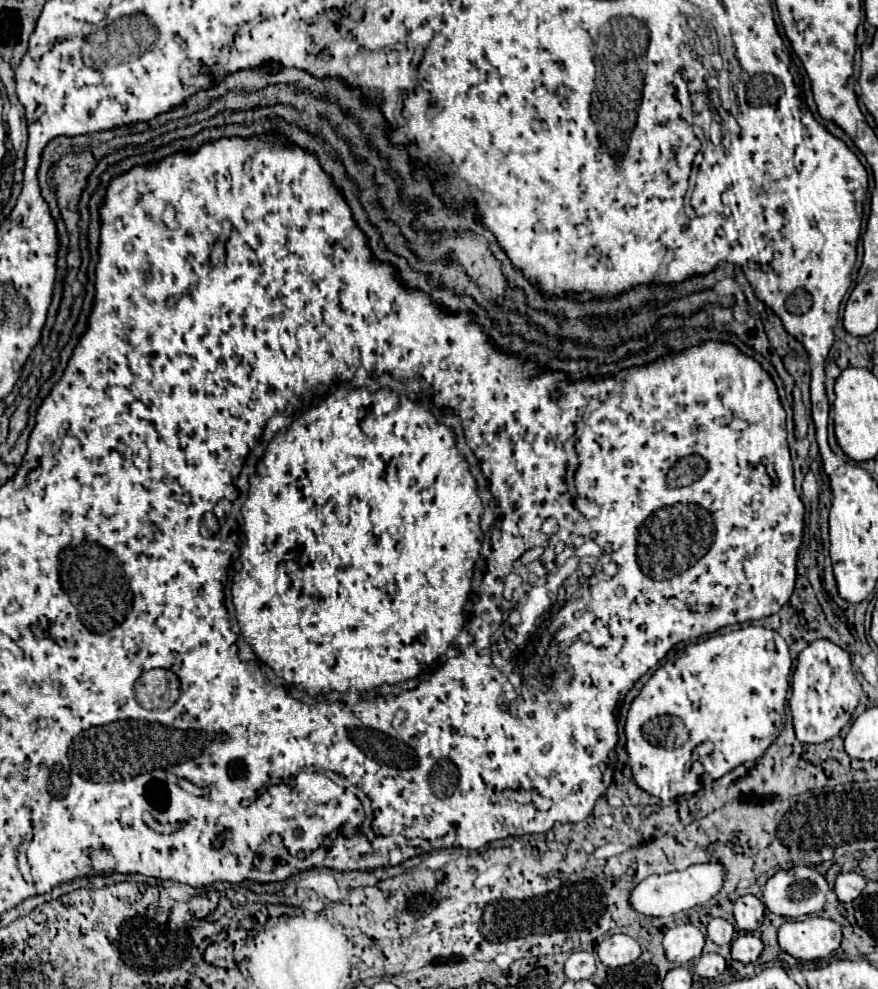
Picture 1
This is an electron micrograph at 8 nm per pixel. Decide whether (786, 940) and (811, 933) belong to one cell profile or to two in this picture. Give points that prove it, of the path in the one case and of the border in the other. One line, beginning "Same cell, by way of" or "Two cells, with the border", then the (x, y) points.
Same cell, by way of (809, 935)

